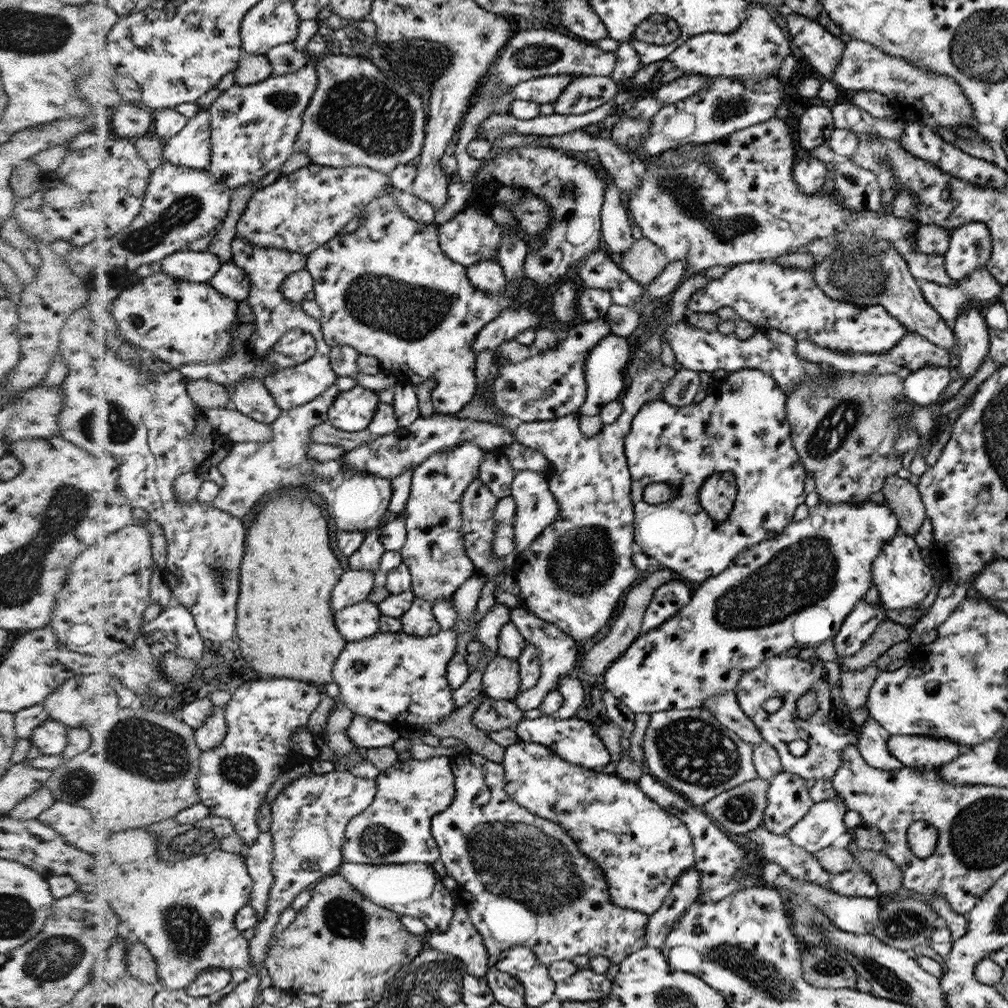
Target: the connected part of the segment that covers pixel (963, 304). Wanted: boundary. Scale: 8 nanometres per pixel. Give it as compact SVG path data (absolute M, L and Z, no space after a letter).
M979 266L977 270L971 272L966 278L956 281L959 282L957 286L938 285L937 283L926 280L918 281L927 301L939 311L944 321L957 319L958 315L966 310L966 308L970 308L970 306L978 306L986 304L986 301L996 300L1003 289L1000 282L998 282L984 266Z

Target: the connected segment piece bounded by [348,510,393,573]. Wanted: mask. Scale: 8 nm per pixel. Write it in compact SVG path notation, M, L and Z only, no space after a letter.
M388 510L383 522L372 531L367 532L362 546L348 557L350 570L371 570L374 573L379 570L382 556L387 551L381 540L382 528L392 517L392 512Z

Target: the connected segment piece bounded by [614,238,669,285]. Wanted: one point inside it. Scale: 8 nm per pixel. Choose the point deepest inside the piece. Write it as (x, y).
(644, 262)

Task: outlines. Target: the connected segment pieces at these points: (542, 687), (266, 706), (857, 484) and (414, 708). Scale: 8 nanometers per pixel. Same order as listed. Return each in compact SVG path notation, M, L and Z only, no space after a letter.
M521 606L511 610L511 623L517 627L520 634L527 640L528 643L536 646L539 650L539 657L541 662L541 675L537 680L538 684L529 688L528 690L519 692L518 696L514 698L515 705L521 710L534 710L539 708L542 704L545 694L550 689L559 688L559 680L562 677L576 678L576 655L578 652L576 641L568 636L563 630L560 630L555 624L538 618L534 613L524 609Z
M279 677L260 682L248 682L234 692L233 701L227 708L229 733L226 740L218 748L203 753L201 758L202 772L199 780L199 791L203 803L212 810L212 815L231 819L236 826L237 834L250 845L259 841L263 834L259 826L260 808L266 802L266 796L272 784L286 774L288 770L300 764L314 764L319 759L304 754L301 744L295 739L296 731L308 727L312 715L319 709L323 701L323 692L318 685L300 679Z
M836 371L835 379L830 386L816 386L816 384L802 384L796 390L792 390L788 394L788 418L792 418L792 434L796 434L796 450L800 450L799 458L805 458L806 463L804 467L813 474L814 482L816 484L815 491L819 494L821 502L845 502L845 504L857 504L870 500L870 494L880 492L883 490L884 483L890 475L897 475L903 469L902 455L897 455L895 449L895 442L897 438L903 433L900 426L897 425L895 418L895 406L900 399L902 399L903 391L906 389L904 379L897 374L873 375L862 374L854 371Z
M444 630L428 637L400 632L373 634L347 642L335 664L340 699L354 715L402 726L443 722L455 712L454 691L447 681L447 666L459 648L460 632Z

